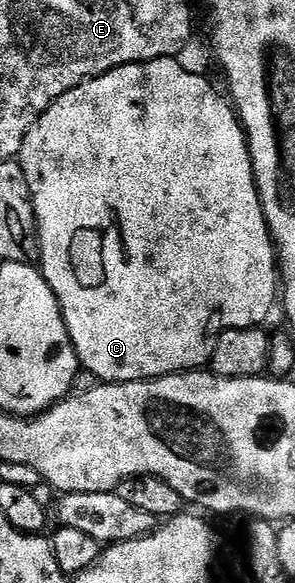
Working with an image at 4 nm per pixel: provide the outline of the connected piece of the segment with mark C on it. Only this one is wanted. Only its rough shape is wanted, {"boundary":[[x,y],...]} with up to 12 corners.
{"boundary":[[161,57],[19,160],[101,383],[208,366],[279,262],[245,131]]}

